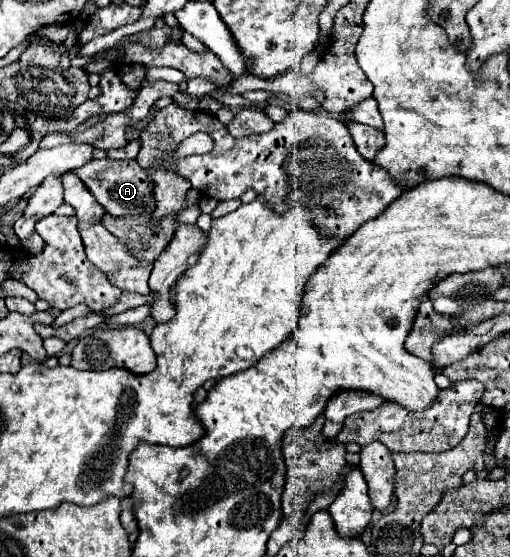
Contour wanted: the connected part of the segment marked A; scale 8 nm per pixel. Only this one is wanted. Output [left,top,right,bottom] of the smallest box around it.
[76,159,156,217]

